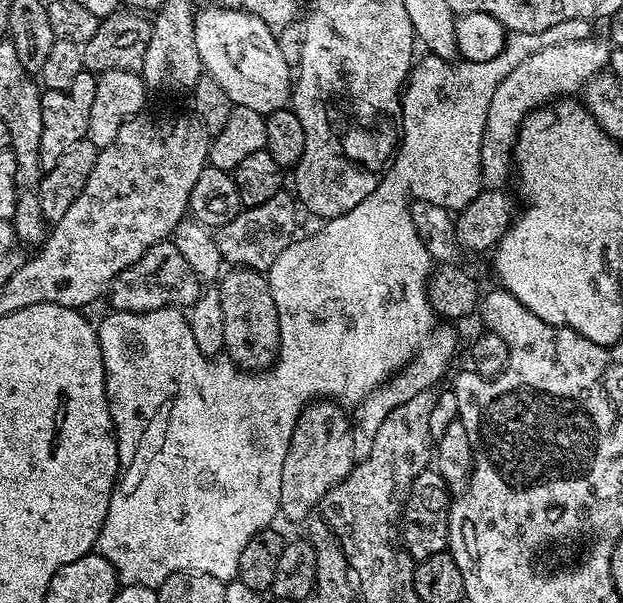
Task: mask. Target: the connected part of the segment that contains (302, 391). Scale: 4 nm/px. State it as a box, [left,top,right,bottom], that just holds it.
[96,17,594,587]

